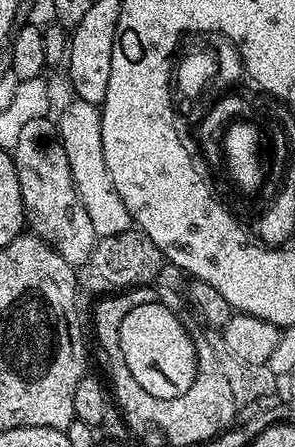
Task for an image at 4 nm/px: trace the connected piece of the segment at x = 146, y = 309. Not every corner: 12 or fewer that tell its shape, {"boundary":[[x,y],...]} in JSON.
{"boundary":[[149,302],[121,321],[137,383],[157,399],[195,380],[195,344],[178,312]]}

